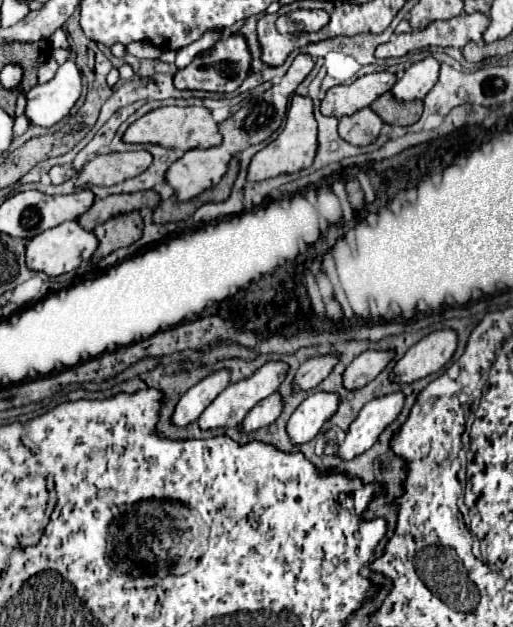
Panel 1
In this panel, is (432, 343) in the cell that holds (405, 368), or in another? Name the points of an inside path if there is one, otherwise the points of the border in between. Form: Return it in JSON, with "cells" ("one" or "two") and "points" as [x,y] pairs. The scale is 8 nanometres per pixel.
{"cells":"one","points":[[419,355]]}

